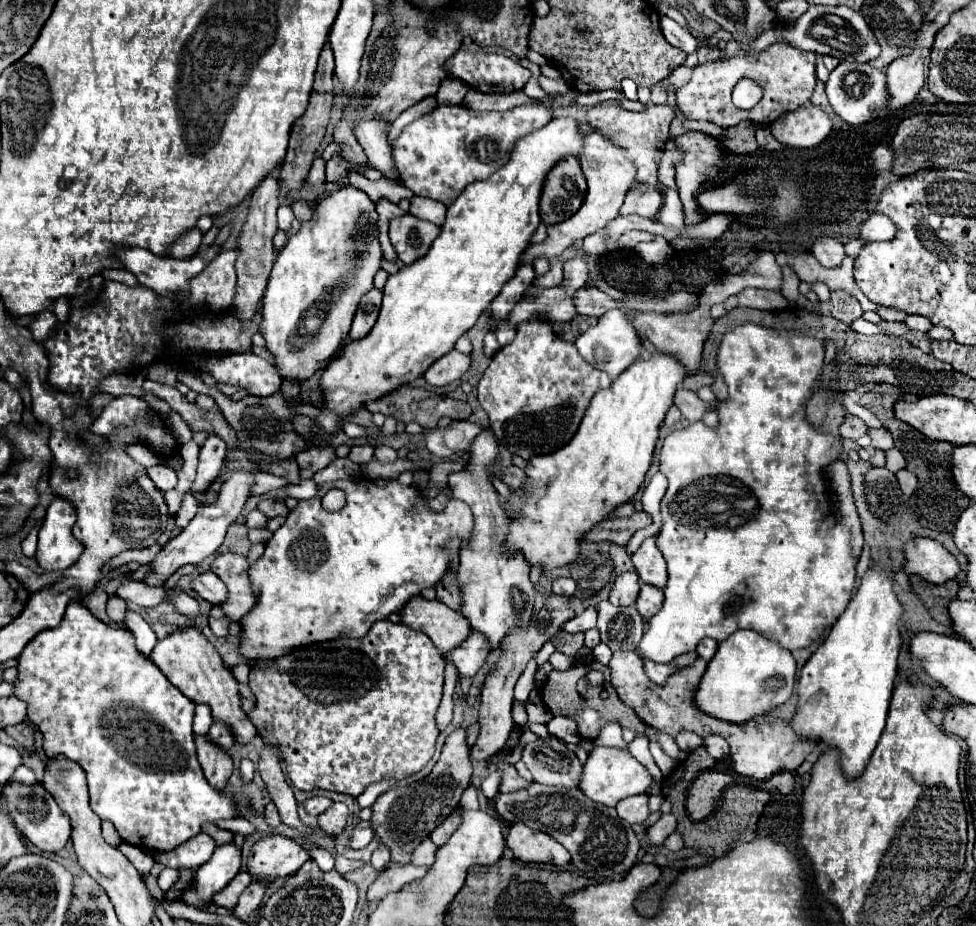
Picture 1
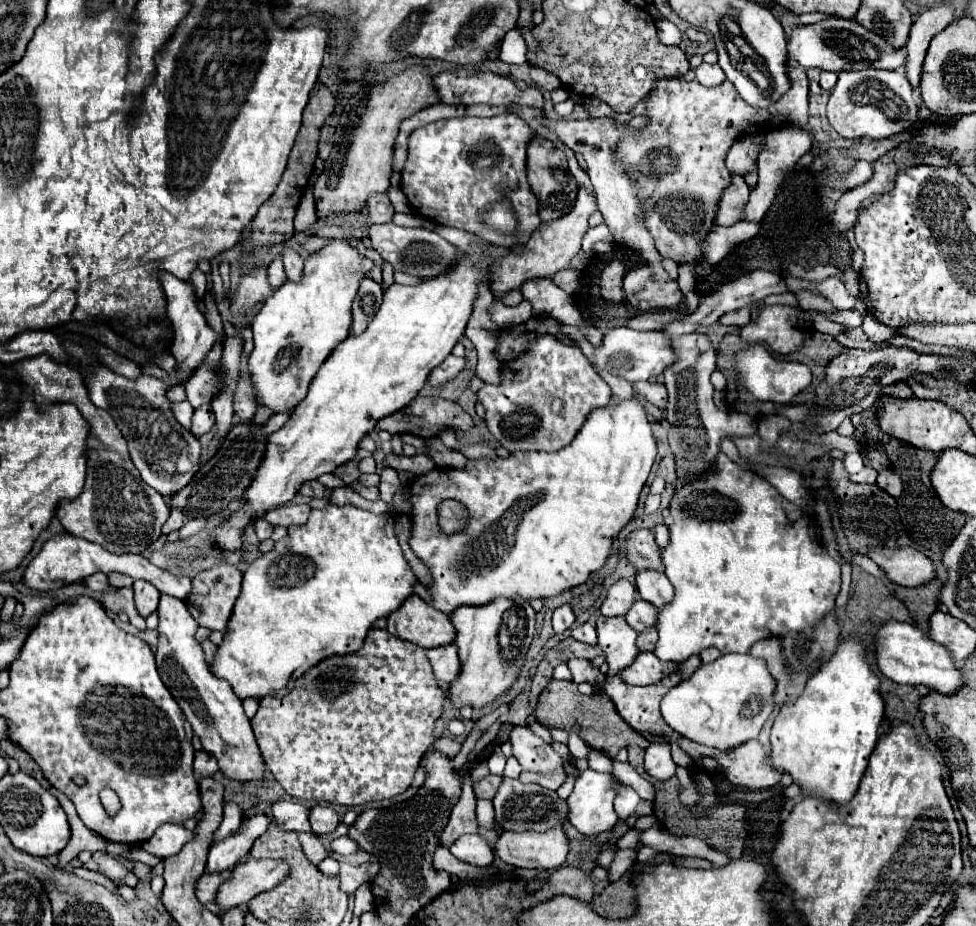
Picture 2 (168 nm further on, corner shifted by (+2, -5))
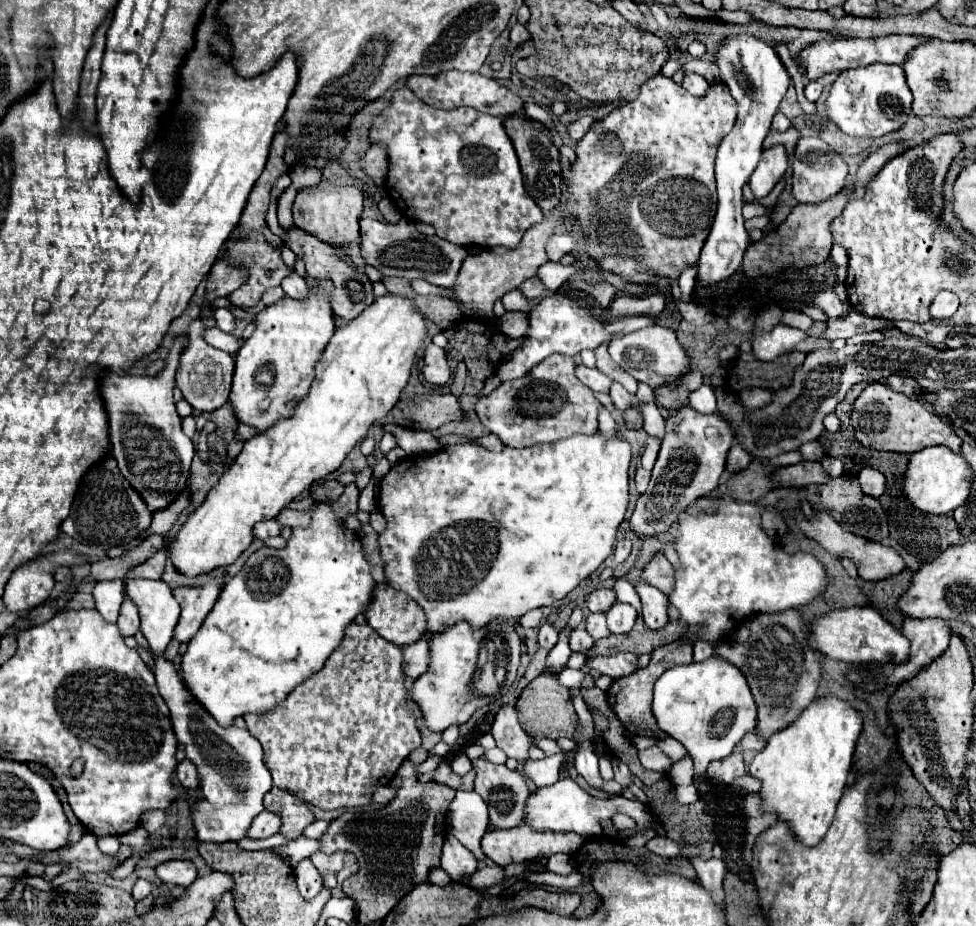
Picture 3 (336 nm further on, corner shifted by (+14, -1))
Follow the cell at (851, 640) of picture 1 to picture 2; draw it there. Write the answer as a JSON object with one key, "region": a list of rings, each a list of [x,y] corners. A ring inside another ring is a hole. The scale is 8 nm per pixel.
{"region":[[[849,638],[847,642],[839,644],[831,660],[807,680],[803,694],[793,704],[781,708],[771,730],[771,764],[781,774],[789,774],[805,796],[817,796],[825,802],[831,802],[833,806],[843,806],[855,796],[859,788],[869,764],[869,756],[879,738],[883,714],[885,704],[879,696],[879,678],[871,672],[863,646],[857,644],[857,638]]]}

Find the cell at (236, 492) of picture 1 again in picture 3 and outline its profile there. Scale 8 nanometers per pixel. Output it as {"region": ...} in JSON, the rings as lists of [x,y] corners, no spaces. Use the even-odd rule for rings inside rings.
{"region":[[[125,596],[123,604],[121,604],[121,614],[119,614],[119,620],[117,620],[117,626],[121,630],[123,636],[131,636],[139,630],[139,610],[137,610],[137,604]]]}

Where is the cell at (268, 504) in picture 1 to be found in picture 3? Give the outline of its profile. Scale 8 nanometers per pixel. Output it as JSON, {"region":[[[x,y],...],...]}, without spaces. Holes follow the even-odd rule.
{"region":[[[285,508],[281,510],[281,514],[275,518],[279,524],[283,526],[289,526],[289,528],[295,528],[295,526],[307,526],[309,524],[309,512],[299,512],[299,510],[291,510],[291,508]]]}

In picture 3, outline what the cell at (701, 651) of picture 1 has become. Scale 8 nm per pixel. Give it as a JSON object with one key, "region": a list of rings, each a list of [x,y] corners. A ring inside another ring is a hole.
{"region":[[[695,642],[695,644],[693,644],[693,658],[695,658],[697,662],[709,658],[711,654],[713,654],[713,646],[709,646],[707,642]]]}

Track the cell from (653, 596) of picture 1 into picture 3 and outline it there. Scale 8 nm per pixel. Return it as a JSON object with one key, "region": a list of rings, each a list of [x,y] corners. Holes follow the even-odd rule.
{"region":[[[615,602],[609,610],[607,610],[607,626],[611,630],[611,634],[625,634],[633,628],[637,620],[637,612],[631,604],[623,604],[623,602]]]}

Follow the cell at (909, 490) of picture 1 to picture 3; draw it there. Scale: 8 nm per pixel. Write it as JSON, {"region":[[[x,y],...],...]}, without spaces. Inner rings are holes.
{"region":[[[863,468],[857,478],[859,478],[859,484],[861,484],[865,494],[875,496],[875,498],[879,498],[883,494],[883,490],[885,490],[885,476],[879,470]]]}

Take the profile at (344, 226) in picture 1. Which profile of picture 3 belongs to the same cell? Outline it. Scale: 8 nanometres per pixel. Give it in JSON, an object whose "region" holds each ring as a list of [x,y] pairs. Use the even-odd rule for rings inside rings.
{"region":[[[315,280],[315,284],[317,286],[309,288],[307,298],[303,300],[283,296],[281,302],[263,308],[255,316],[253,334],[243,342],[235,356],[229,402],[237,420],[255,426],[257,432],[267,430],[279,418],[289,416],[297,400],[309,392],[315,362],[335,332],[335,316],[331,308],[333,282]]]}

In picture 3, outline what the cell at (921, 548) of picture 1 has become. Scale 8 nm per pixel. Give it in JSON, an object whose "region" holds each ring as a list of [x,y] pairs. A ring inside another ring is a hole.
{"region":[[[799,514],[797,520],[799,520],[799,528],[803,530],[803,534],[817,540],[827,552],[831,552],[833,556],[839,556],[839,558],[843,558],[843,556],[851,558],[857,564],[859,576],[863,580],[873,580],[873,582],[885,580],[885,578],[895,576],[907,568],[905,560],[891,546],[883,546],[879,542],[869,542],[865,538],[859,538],[855,534],[845,532],[841,526],[837,526],[837,522],[833,522],[833,518],[829,518],[829,514],[817,514],[815,520],[805,520],[805,516]]]}

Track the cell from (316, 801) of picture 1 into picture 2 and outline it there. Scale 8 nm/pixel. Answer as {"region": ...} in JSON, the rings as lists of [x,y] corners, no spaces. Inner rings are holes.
{"region":[[[275,802],[271,806],[275,824],[279,830],[287,832],[311,832],[309,808],[299,802]]]}

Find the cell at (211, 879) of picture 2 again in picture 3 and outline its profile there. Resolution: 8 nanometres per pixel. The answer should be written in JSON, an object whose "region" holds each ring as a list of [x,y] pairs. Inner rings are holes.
{"region":[[[169,860],[157,866],[157,876],[165,884],[189,888],[197,878],[197,868],[191,860]]]}

